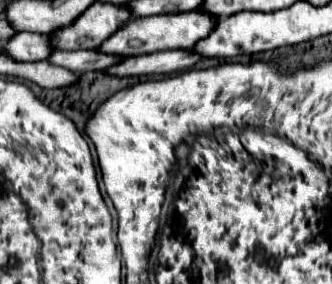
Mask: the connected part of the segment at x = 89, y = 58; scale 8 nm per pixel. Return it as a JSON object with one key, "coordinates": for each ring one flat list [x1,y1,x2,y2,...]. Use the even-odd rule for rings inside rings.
{"coordinates":[[53,50,53,54,49,54,49,64,53,66,63,66,75,74,81,72,89,72,89,70,105,70,111,64,123,60,119,56,109,56,109,54,101,54,95,50,77,50,77,52,57,52]]}

